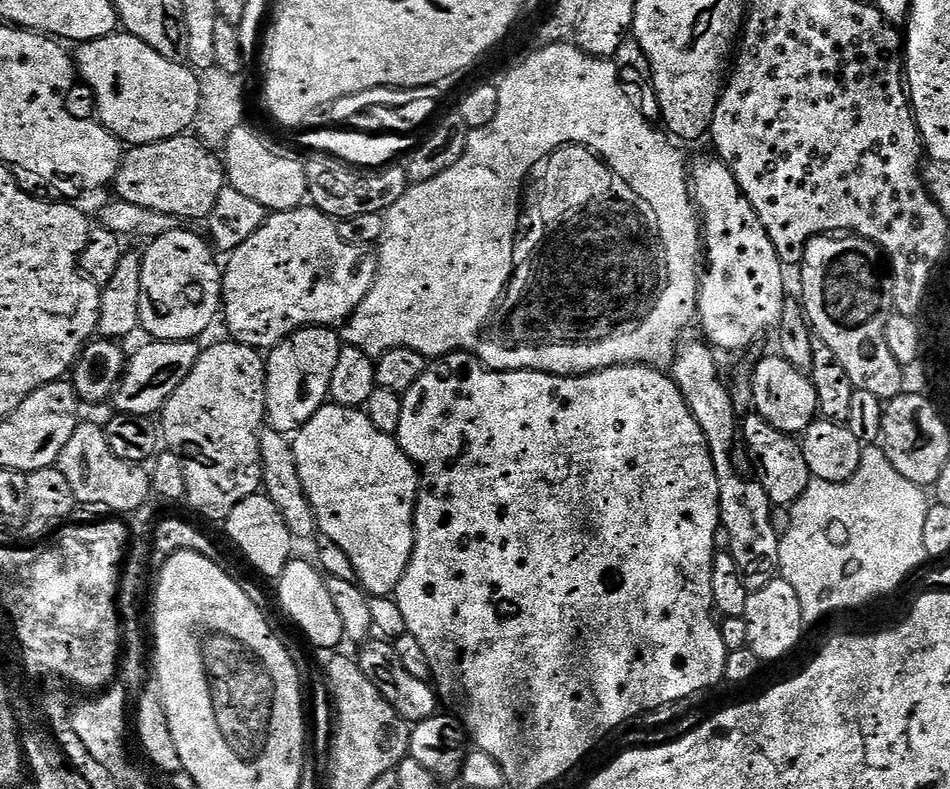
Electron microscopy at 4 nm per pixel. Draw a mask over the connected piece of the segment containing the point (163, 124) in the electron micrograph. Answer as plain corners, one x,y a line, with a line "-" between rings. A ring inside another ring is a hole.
127,34
103,36
77,48
76,70
100,103
98,119
125,145
182,136
195,125
200,112
200,77
187,63
162,58
158,50

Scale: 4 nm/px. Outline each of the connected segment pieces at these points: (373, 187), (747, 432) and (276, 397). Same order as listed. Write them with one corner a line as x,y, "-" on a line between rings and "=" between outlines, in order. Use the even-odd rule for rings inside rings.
317,152
304,160
308,195
311,203
333,218
349,220
358,214
387,213
410,187
407,167
392,164
389,168
355,168
335,160
328,152
=
749,414
745,420
744,417
742,420
742,443
748,448
748,453
752,459
755,479
759,480
762,490
766,490
766,494
772,499
773,505
791,506
795,504
798,498
802,498
806,486
812,480
812,475
810,474
810,466
806,466
806,454
802,454
802,443
795,435
770,426
770,422
766,422
766,418
=
309,326
285,338
267,353
266,400
268,410
267,423
274,430
285,434
295,434
301,426
310,422
314,414
324,404
329,403
330,378
334,378
334,365
342,347
339,331
328,326

